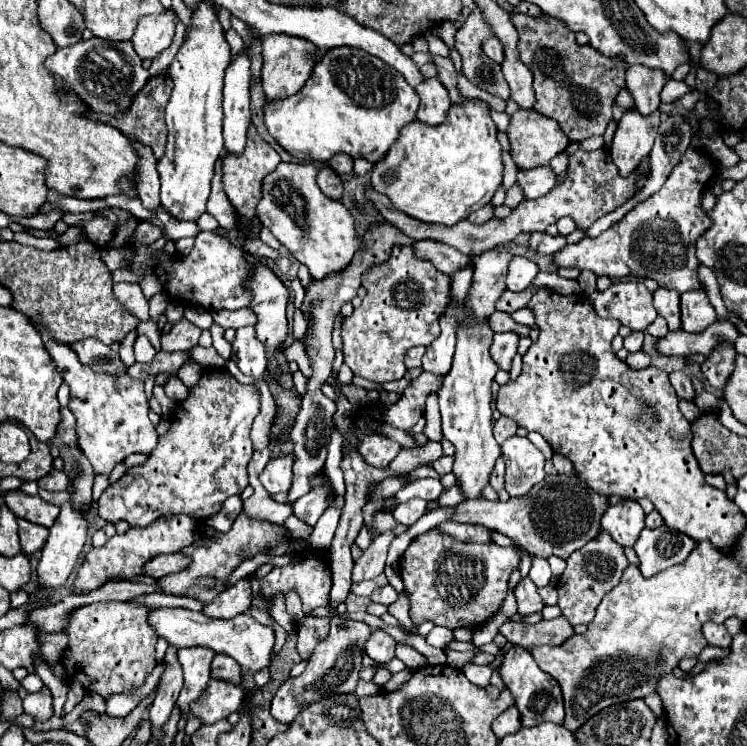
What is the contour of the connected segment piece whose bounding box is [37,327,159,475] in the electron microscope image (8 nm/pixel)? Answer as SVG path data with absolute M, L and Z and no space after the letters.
M37 327L43 337L45 349L51 355L51 361L57 367L57 373L63 381L71 387L71 401L69 409L77 417L77 443L83 453L89 457L95 473L109 475L117 463L121 463L131 453L145 453L149 455L157 445L157 431L147 417L147 399L143 391L143 383L131 379L127 373L119 377L111 375L97 375L87 369L75 353L71 353L67 343L51 341L51 333L47 329Z

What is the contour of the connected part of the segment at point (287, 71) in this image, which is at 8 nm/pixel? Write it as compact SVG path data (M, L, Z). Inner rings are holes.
M261 37L263 39L263 69L261 69L261 81L263 81L263 91L267 99L275 97L289 97L297 93L305 81L311 75L311 69L317 59L317 51L311 45L311 41L303 41L301 37Z

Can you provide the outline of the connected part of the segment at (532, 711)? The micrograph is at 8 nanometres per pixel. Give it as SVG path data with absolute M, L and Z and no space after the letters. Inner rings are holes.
M509 647L507 655L503 657L503 663L499 665L499 675L503 679L503 683L507 685L507 689L513 693L515 697L515 705L521 713L521 725L523 727L535 727L543 721L551 721L551 723L561 723L563 725L563 717L565 717L565 709L563 709L563 695L561 695L561 687L559 683L543 673L537 663L533 661L531 653L521 649L521 647ZM545 689L547 689L547 709L545 709Z

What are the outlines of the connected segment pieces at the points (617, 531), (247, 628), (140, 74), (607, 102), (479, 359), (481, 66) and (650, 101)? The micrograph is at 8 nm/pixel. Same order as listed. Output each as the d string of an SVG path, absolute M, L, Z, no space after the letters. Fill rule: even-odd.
M623 499L607 509L601 519L601 527L621 547L633 547L641 529L645 527L645 513L637 501Z
M159 607L153 609L147 617L151 627L157 631L159 637L167 639L169 645L173 647L193 647L193 645L203 645L213 649L215 653L225 653L231 655L239 665L241 665L241 677L243 677L243 687L245 691L253 691L253 673L269 665L275 633L271 627L257 623L249 613L237 615L227 621L219 621L213 617L207 617L201 611L189 611L183 607Z
M97 37L89 41L81 39L71 47L59 49L45 61L45 67L51 69L51 73L59 75L65 81L67 89L83 97L83 101L87 101L87 105L93 111L111 117L115 113L127 113L127 107L131 107L135 93L139 93L139 89L143 89L143 85L147 85L151 77L131 43L103 41ZM81 63L83 63L83 79L81 79Z
M523 13L511 15L511 21L519 33L519 55L521 61L533 73L535 89L535 111L555 119L571 141L583 141L591 135L603 135L611 121L613 101L625 87L623 57L603 57L591 45L579 45L575 33L555 21L555 17L531 17Z
M469 257L469 265L455 271L451 275L451 293L449 293L449 307L453 307L459 313L459 325L457 331L457 347L453 357L453 367L447 373L447 439L455 445L455 463L453 463L453 475L459 481L459 489L465 495L465 499L479 499L483 497L483 487L489 485L493 467L497 459L501 457L501 447L495 441L491 429L491 385L497 373L497 365L491 357L491 341L493 341L493 329L489 325L489 319L475 319L471 317L465 301L467 293L473 283L473 257Z
M475 5L455 35L455 49L461 53L463 73L479 89L509 99L509 85L503 79L501 65L483 53L483 41L487 37L493 37L491 25L483 21L483 11Z
M631 65L627 69L627 89L633 93L635 107L643 115L657 111L661 105L659 93L667 81L669 77L661 69L647 69L647 65Z

